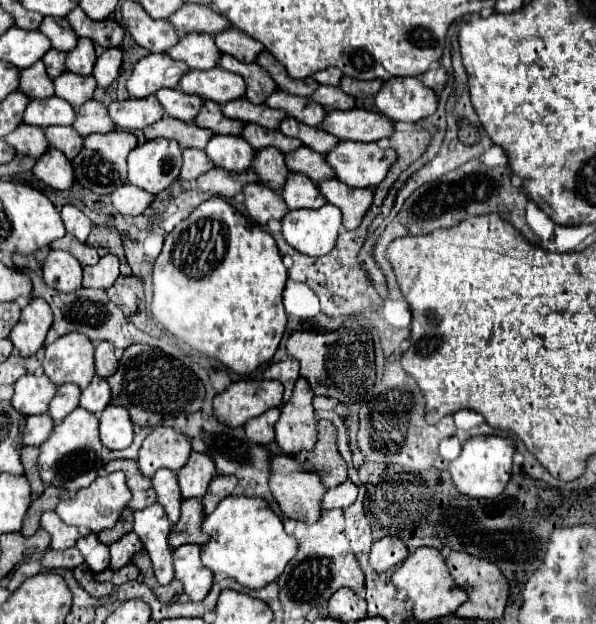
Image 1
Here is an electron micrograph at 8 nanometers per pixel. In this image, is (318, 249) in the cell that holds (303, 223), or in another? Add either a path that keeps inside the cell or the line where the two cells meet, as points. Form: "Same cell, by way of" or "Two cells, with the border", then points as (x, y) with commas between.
Same cell, by way of (314, 234)

